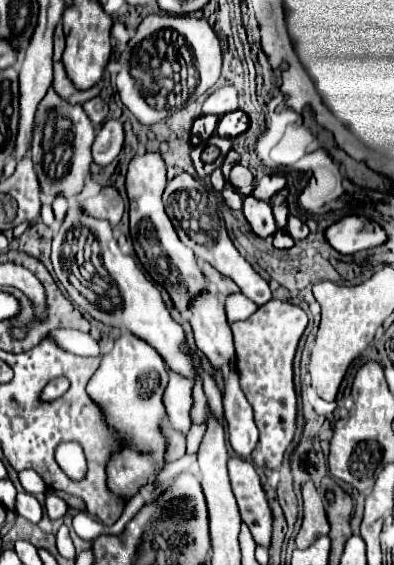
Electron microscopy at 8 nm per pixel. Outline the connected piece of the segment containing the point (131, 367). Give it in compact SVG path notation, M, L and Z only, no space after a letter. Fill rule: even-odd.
M130 332L120 334L112 352L102 356L100 368L88 382L86 390L90 398L104 410L108 424L114 426L126 442L122 452L114 454L106 468L108 488L116 494L132 498L140 486L156 480L156 474L164 464L166 438L160 432L160 422L166 418L162 404L162 390L166 384L168 372L164 360L154 352L154 348L150 348L150 344L144 344L144 340L138 340L138 336ZM138 376L150 376L150 392Z

